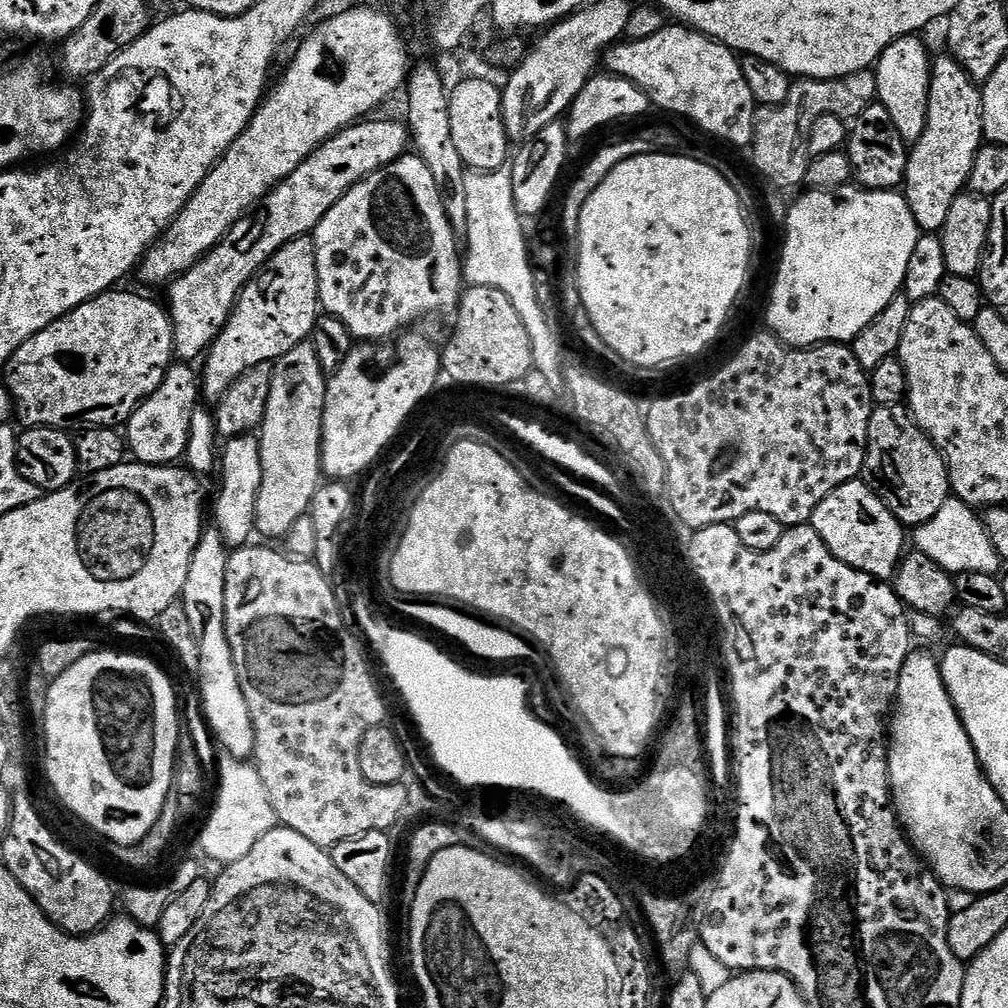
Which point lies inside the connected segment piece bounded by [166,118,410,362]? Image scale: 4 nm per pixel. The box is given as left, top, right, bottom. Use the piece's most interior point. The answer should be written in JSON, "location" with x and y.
{"location":[200,301]}

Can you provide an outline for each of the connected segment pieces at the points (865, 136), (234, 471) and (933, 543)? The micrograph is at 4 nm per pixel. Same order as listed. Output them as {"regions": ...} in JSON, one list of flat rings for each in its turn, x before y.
{"regions":[[[877,102,866,110,862,110,862,114,856,117,851,125,846,151,852,167,852,180,859,187,868,188,872,192,891,192,903,185,910,148,909,145,904,143,902,134,898,134,898,129,894,127,894,122,890,118,890,110,886,110,886,106]],[[249,434,227,441,218,456,220,472,220,493,216,496,216,505,211,505,210,520,230,550,242,548,253,543,252,536,257,535,256,511,258,510,258,490,262,490,262,450,259,435]],[[955,498,947,500,942,510,938,510,934,518,930,518,930,522,915,525,914,532,916,532,915,551,926,554,939,568,945,568,950,573,996,574,1002,567,1000,556,986,534,983,519,978,515,977,509,961,500]]]}

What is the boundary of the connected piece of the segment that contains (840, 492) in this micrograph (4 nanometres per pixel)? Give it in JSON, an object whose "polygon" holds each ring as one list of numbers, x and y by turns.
{"polygon":[[857,478,838,486,814,510,810,521,812,529,826,542,826,546,842,562,873,576,875,580,891,581,896,567,906,551,904,545,905,525,894,518,882,498,870,490,863,479]]}

